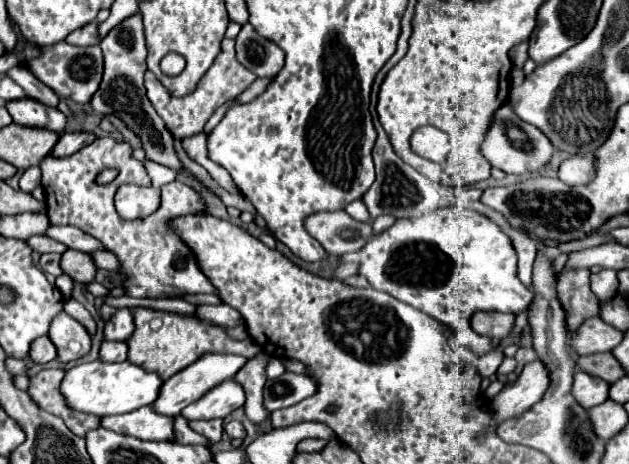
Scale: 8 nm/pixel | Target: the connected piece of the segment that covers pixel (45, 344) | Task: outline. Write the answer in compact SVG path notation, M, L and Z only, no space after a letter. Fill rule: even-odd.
M39 336L37 340L33 340L29 356L33 358L33 362L45 364L45 362L51 362L57 356L57 350L55 350L53 342L49 340L49 336Z

